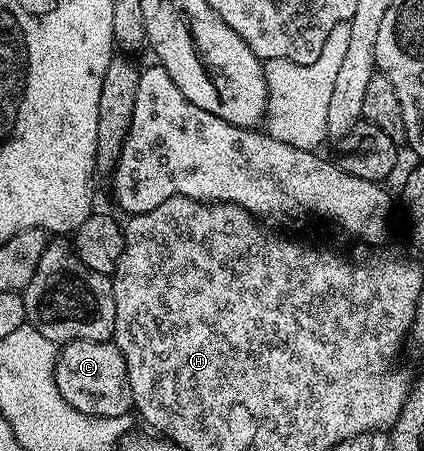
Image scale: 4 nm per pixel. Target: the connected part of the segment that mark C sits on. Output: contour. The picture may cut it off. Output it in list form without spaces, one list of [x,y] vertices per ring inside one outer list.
[[[76,340],[65,343],[58,351],[54,379],[60,396],[64,396],[76,412],[97,418],[124,418],[131,413],[134,401],[128,384],[128,368],[120,348],[113,341]]]

